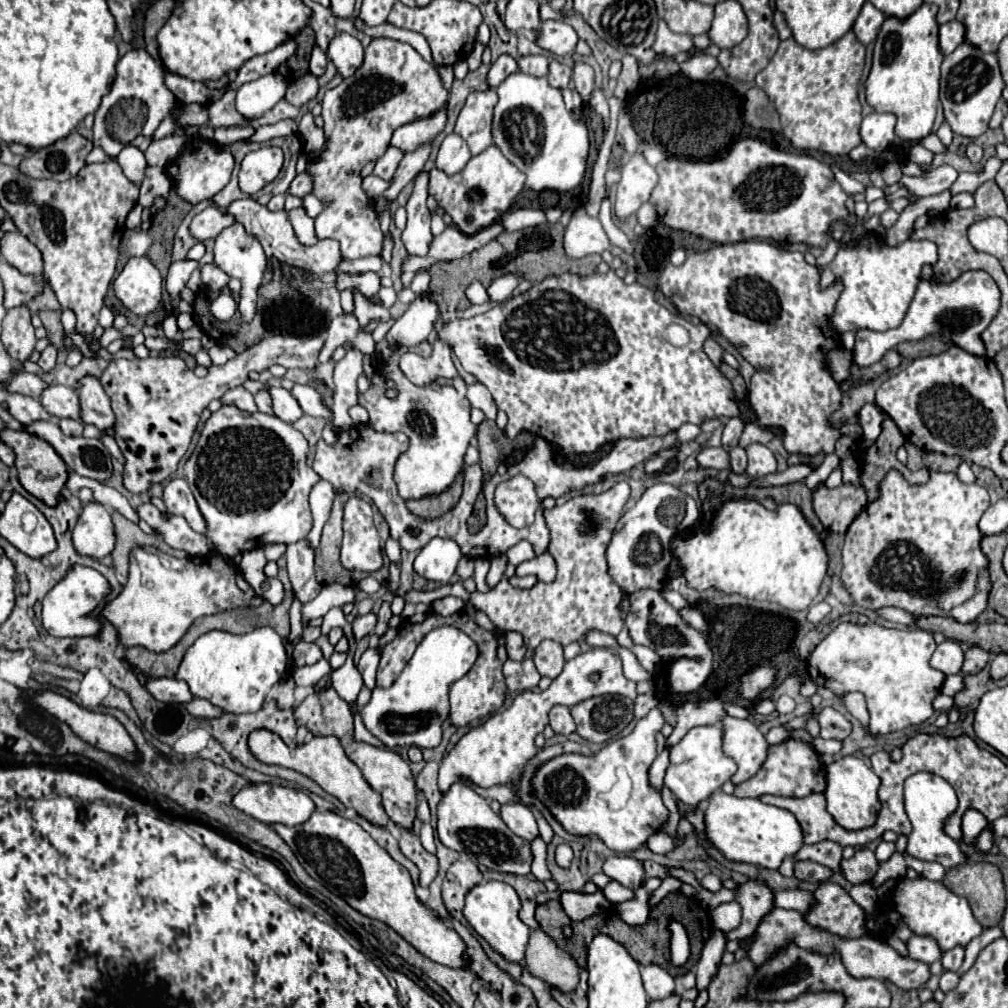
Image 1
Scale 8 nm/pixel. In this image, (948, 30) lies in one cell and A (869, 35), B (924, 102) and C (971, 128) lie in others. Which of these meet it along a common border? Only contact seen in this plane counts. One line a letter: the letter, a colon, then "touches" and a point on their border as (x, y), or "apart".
A: apart
B: touches (938, 42)
C: touches (955, 48)

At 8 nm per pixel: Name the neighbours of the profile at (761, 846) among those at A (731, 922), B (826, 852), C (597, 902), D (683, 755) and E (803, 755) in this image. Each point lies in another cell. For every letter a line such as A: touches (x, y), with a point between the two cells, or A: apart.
A: apart
B: touches (797, 850)
C: apart
D: touches (711, 794)
E: touches (745, 797)

